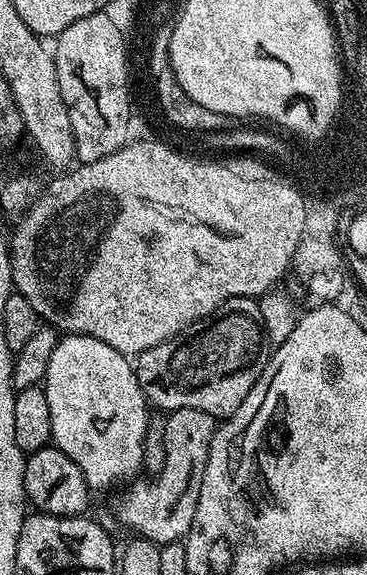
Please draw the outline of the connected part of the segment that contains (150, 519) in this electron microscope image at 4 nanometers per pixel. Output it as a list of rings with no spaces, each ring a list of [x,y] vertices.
[[[184,408],[178,412],[168,413],[165,432],[166,462],[163,464],[163,470],[155,478],[134,479],[132,483],[116,493],[118,496],[113,500],[113,512],[117,515],[118,522],[123,527],[130,528],[140,539],[149,540],[158,546],[176,540],[184,541],[191,530],[191,522],[195,522],[195,506],[199,502],[199,490],[203,486],[203,470],[207,466],[213,433],[218,427],[215,417],[206,412]]]

